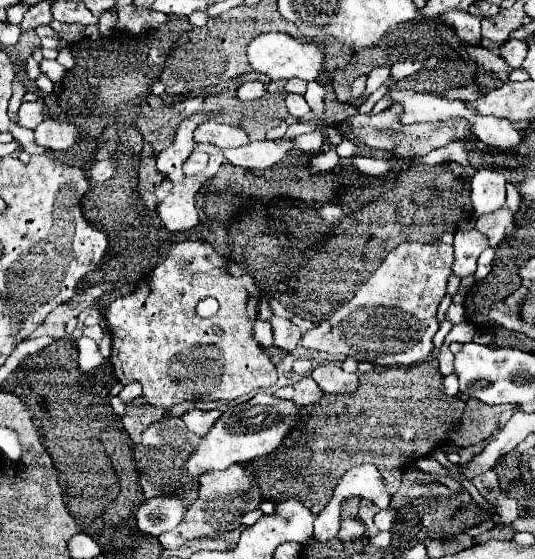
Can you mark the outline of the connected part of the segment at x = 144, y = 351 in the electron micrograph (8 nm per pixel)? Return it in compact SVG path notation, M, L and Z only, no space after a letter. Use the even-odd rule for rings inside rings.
M185 241L185 259L165 259L137 281L137 289L111 301L107 323L113 335L113 353L109 359L115 377L123 385L137 381L143 387L143 397L153 407L171 407L185 401L233 401L275 385L277 369L253 339L259 297L261 289L239 265L219 257L205 241ZM205 297L219 301L219 311L209 319L201 319L195 311L197 303Z

